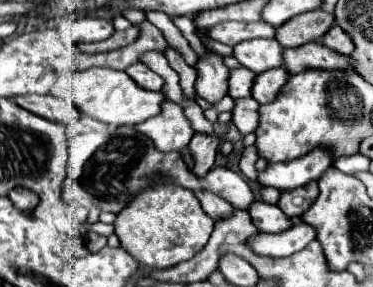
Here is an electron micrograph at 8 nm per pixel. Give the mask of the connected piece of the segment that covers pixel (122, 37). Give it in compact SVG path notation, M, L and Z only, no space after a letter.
M132 26L124 32L114 32L114 36L110 36L108 40L104 42L94 42L94 44L80 44L82 52L88 52L88 54L98 54L98 52L110 52L110 50L118 50L118 48L124 48L132 42L136 42L140 36L140 28L138 26Z

